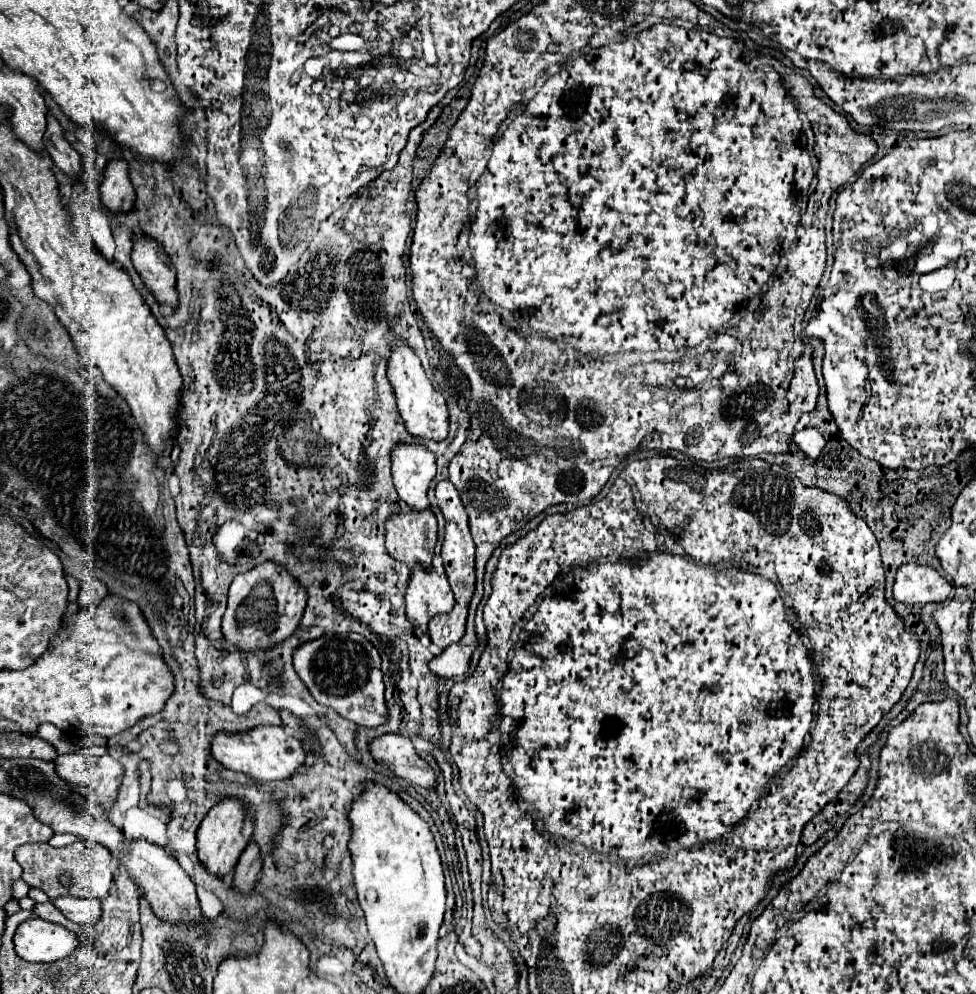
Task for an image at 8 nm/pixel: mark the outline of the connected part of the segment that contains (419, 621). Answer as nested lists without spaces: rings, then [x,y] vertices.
[[[416,568],[416,572],[412,572],[404,600],[406,620],[414,628],[420,628],[422,634],[428,634],[430,618],[450,614],[454,608],[454,596],[446,574],[438,574],[434,568],[428,572]]]

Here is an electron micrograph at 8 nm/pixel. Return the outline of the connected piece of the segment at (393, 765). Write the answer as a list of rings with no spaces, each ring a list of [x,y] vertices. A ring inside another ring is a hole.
[[[382,736],[372,740],[370,752],[378,764],[394,772],[398,778],[422,788],[436,788],[434,770],[416,754],[412,740],[404,736]]]

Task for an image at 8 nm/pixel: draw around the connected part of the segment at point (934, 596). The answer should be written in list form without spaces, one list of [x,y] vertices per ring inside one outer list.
[[[916,563],[902,565],[894,582],[894,598],[904,604],[944,602],[952,586],[934,568]]]

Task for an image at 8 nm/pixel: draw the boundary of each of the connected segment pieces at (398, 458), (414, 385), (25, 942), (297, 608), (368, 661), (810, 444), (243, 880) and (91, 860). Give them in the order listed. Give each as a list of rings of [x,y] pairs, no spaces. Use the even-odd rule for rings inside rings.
[[[398,444],[392,452],[392,478],[400,500],[416,512],[430,510],[428,488],[436,476],[436,462],[426,446]]]
[[[392,344],[392,356],[390,356],[390,364],[388,364],[388,378],[394,386],[396,392],[396,402],[398,402],[398,412],[404,418],[406,430],[420,440],[444,440],[448,436],[450,430],[450,422],[448,422],[448,406],[446,400],[440,392],[436,392],[432,388],[432,384],[428,382],[418,356],[404,344]]]
[[[34,916],[18,926],[14,944],[28,962],[56,962],[76,950],[78,938],[64,926]]]
[[[264,562],[238,574],[228,592],[228,608],[222,618],[222,634],[240,652],[270,650],[292,636],[306,608],[306,592],[278,564]]]
[[[336,634],[302,644],[294,656],[294,668],[314,700],[332,708],[364,728],[378,728],[388,722],[384,704],[384,682],[380,670],[380,652],[360,634]]]
[[[804,428],[794,434],[794,444],[810,458],[818,458],[826,446],[826,438],[814,428]]]
[[[252,840],[246,850],[240,854],[238,858],[238,864],[234,868],[234,876],[232,876],[232,882],[238,890],[242,892],[248,892],[254,888],[256,880],[258,880],[258,874],[262,870],[262,856],[260,856],[260,846]]]
[[[78,840],[76,844],[64,846],[64,848],[54,848],[50,844],[22,844],[14,852],[16,862],[24,868],[22,880],[30,884],[32,888],[44,890],[50,900],[60,898],[60,896],[76,896],[76,898],[106,898],[110,884],[112,884],[112,854],[106,846],[98,842],[88,842],[88,840]],[[68,872],[72,876],[72,886],[64,888],[60,884],[60,874]]]

